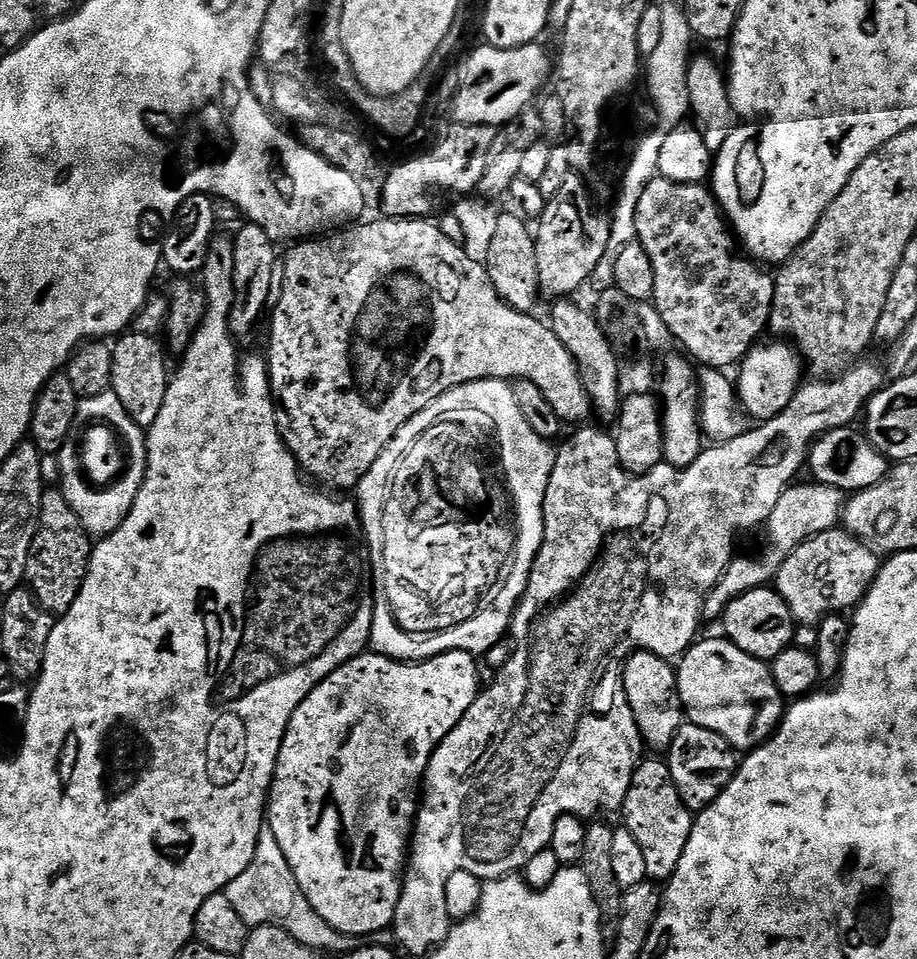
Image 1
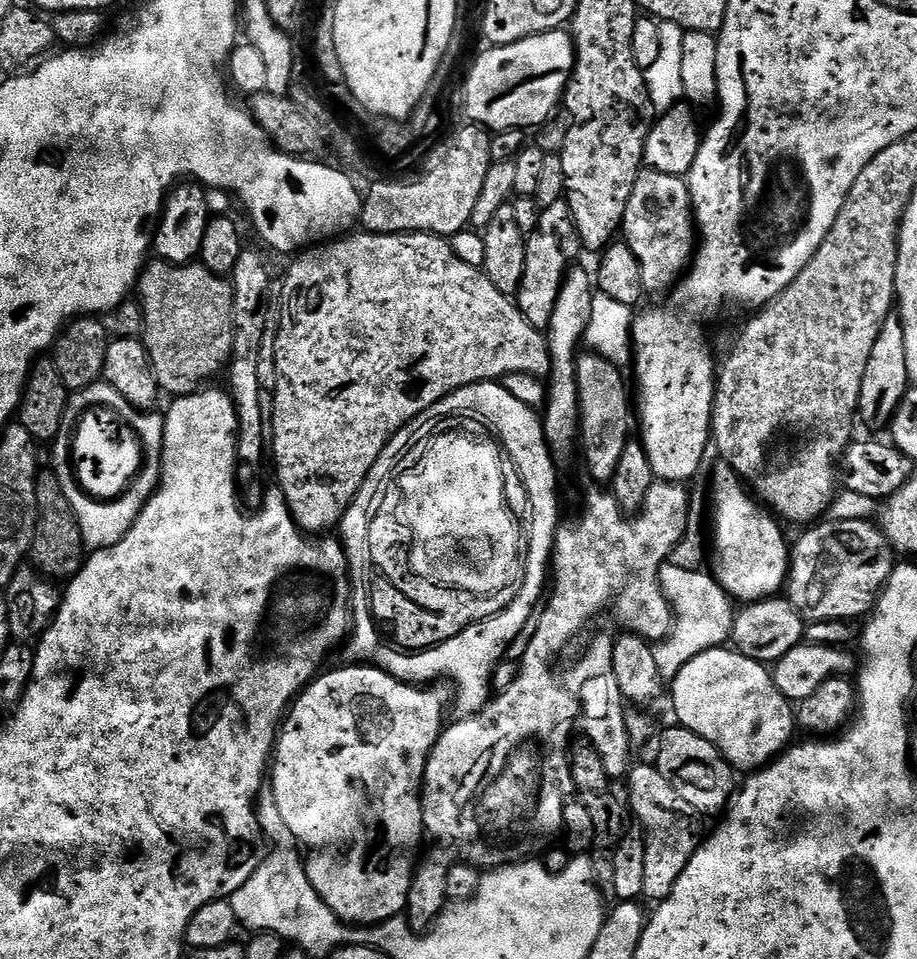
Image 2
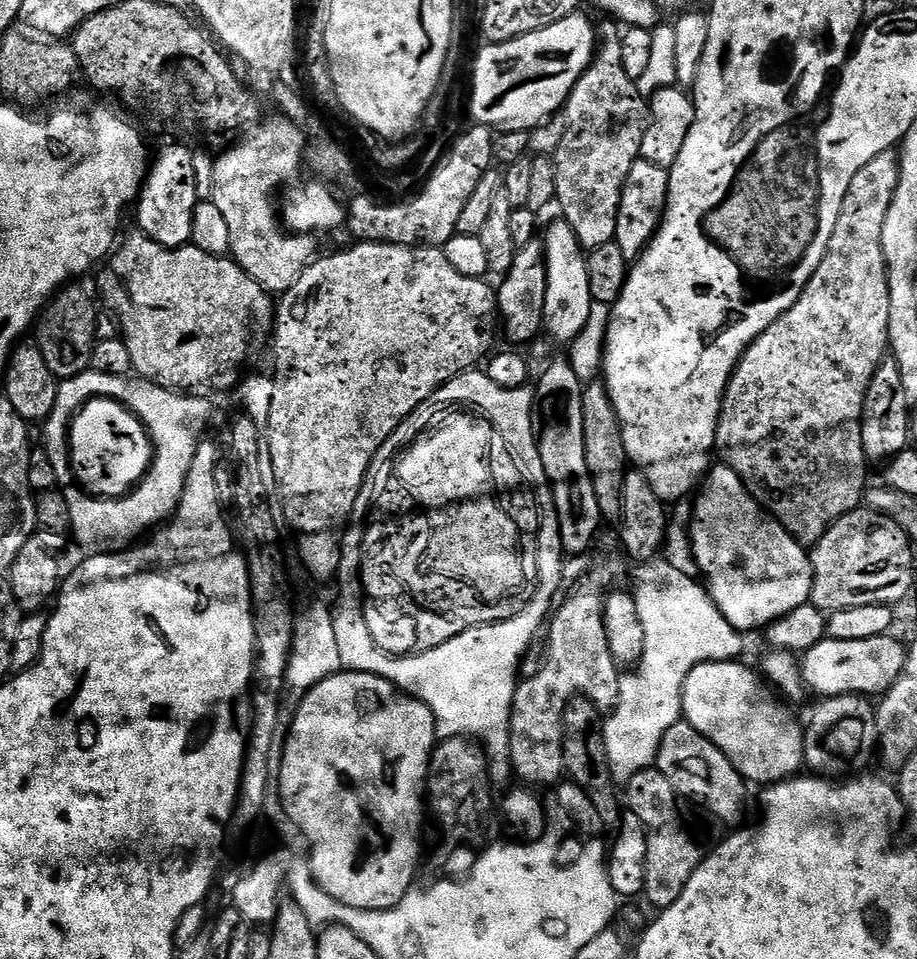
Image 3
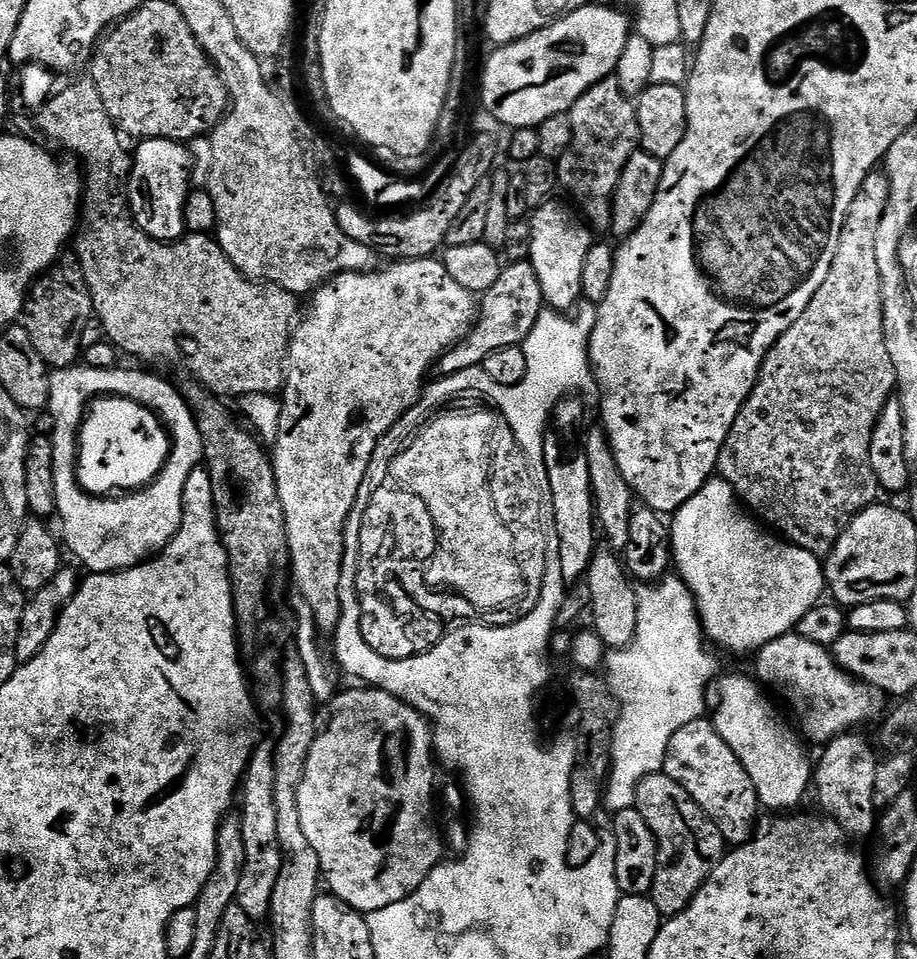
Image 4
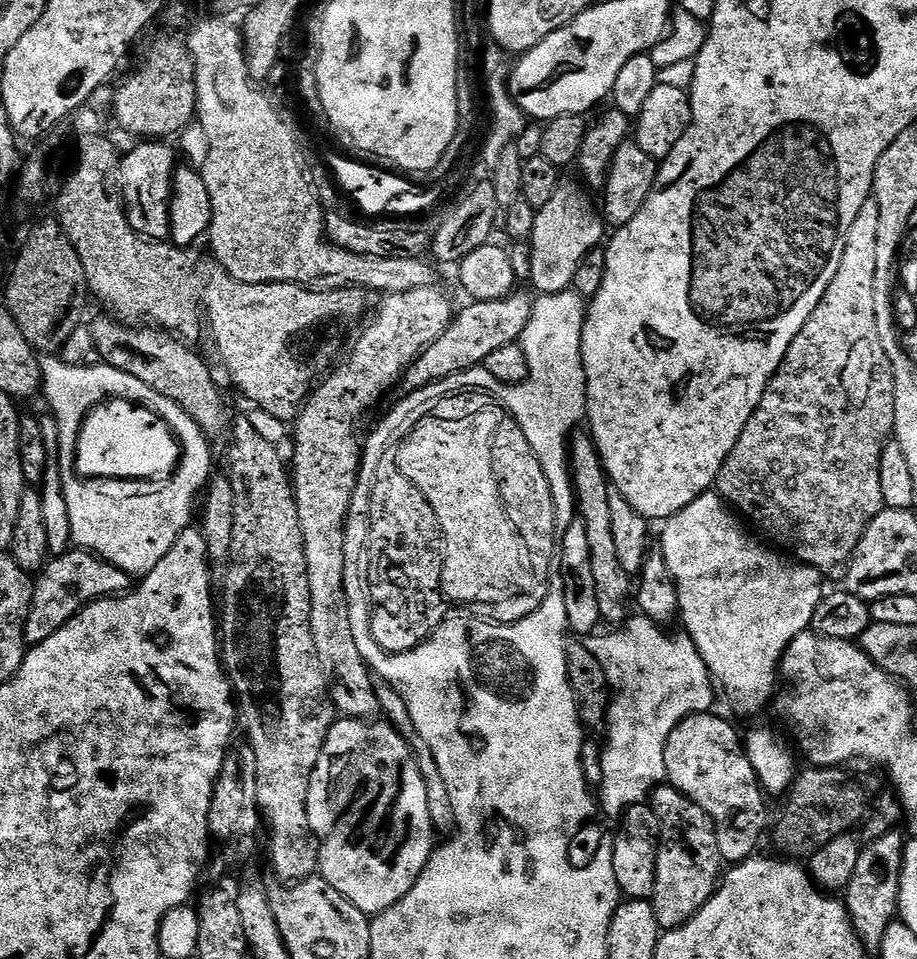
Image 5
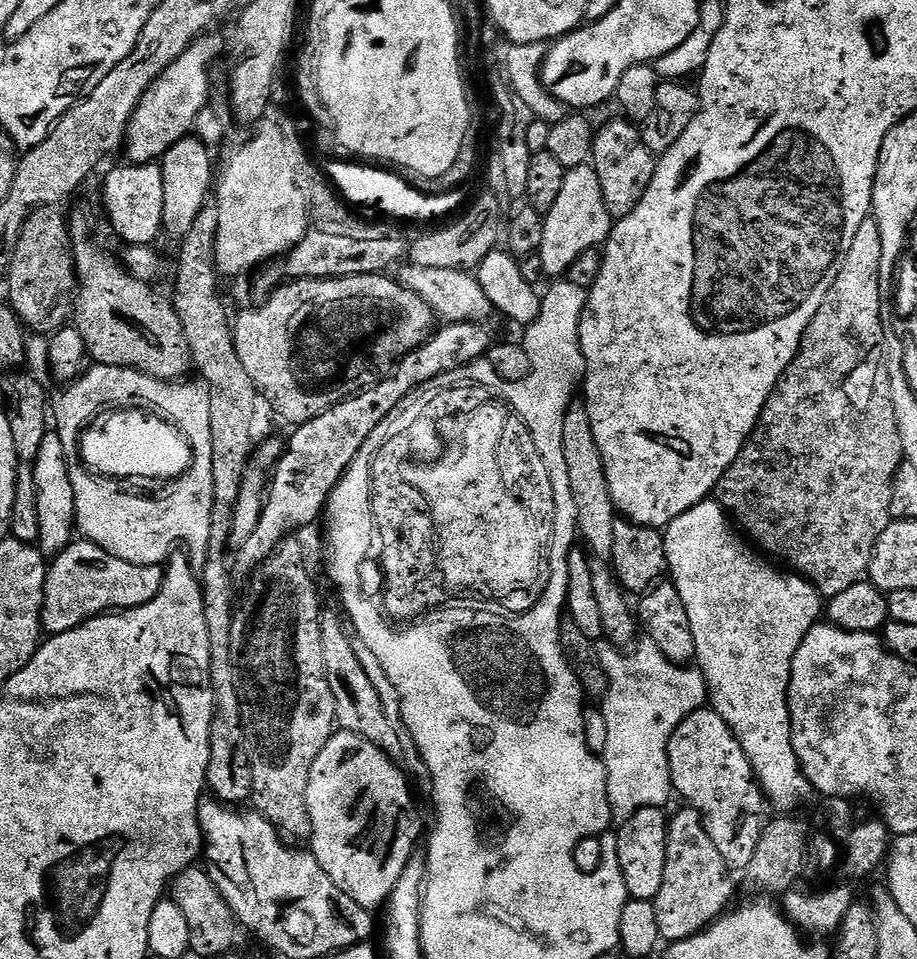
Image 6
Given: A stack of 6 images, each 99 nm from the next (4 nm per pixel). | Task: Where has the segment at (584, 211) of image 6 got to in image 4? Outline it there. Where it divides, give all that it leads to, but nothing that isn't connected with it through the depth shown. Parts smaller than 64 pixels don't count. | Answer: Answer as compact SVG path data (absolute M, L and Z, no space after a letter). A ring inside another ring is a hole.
M556 203L543 204L531 213L532 245L529 254L534 274L538 274L538 282L542 285L545 305L568 314L581 303L583 263L592 248L594 236L587 223L564 212L563 206Z

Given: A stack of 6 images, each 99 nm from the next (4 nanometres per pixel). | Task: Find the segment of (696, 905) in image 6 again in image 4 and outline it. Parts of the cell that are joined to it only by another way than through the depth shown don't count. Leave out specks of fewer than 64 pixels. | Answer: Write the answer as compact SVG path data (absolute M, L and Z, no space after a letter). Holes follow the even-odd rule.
M655 772L638 782L636 809L642 818L646 818L646 826L650 826L656 839L656 873L650 897L662 917L677 916L690 906L698 890L724 859L726 841L702 806L698 806L674 778L663 772Z

